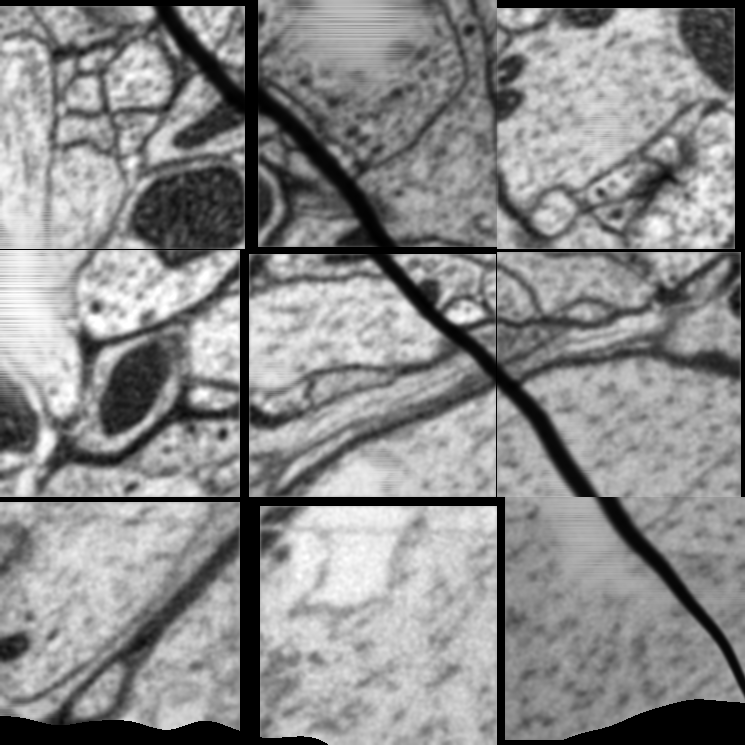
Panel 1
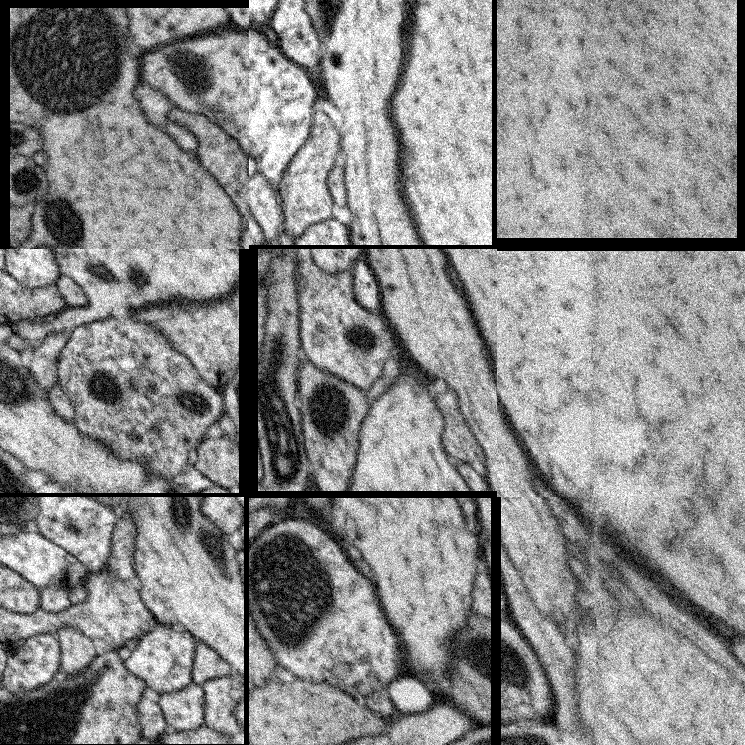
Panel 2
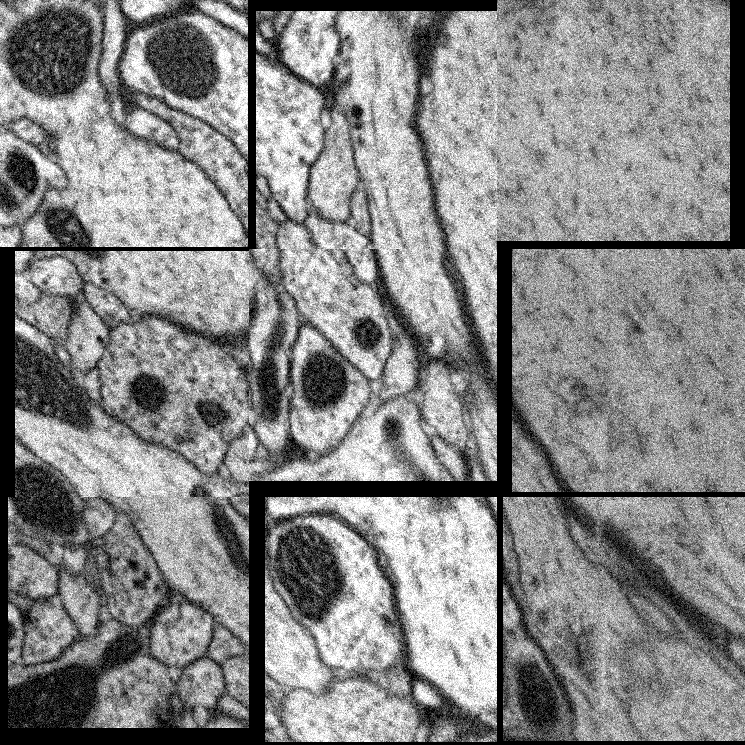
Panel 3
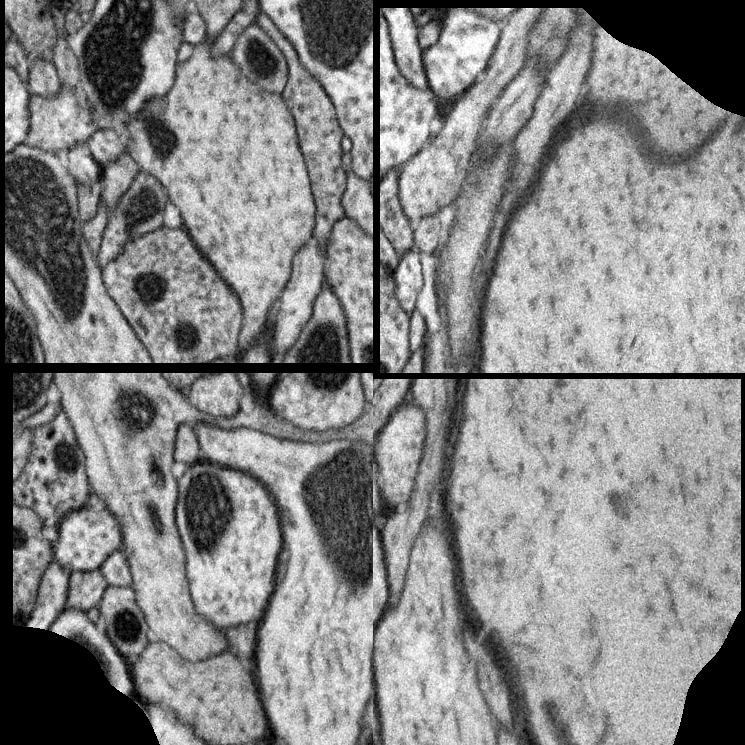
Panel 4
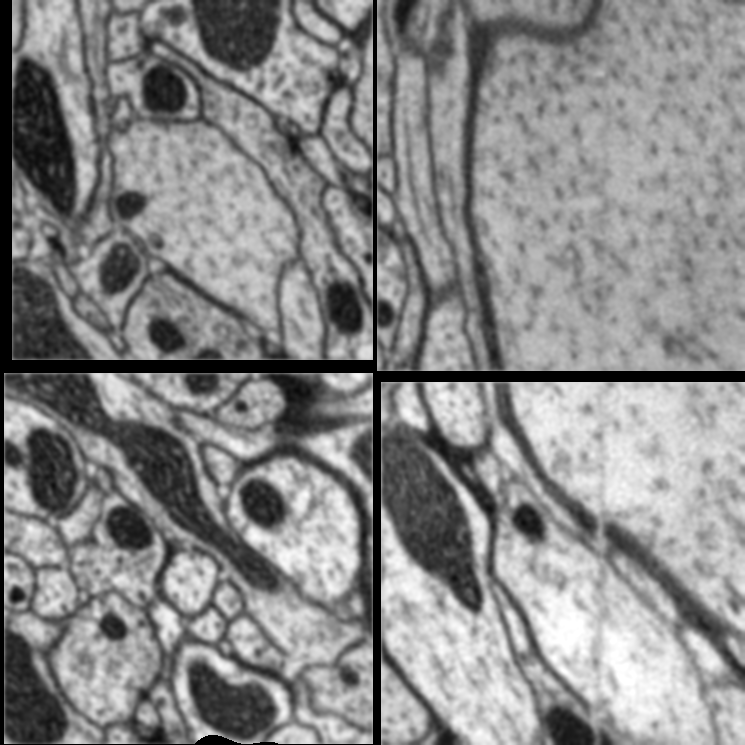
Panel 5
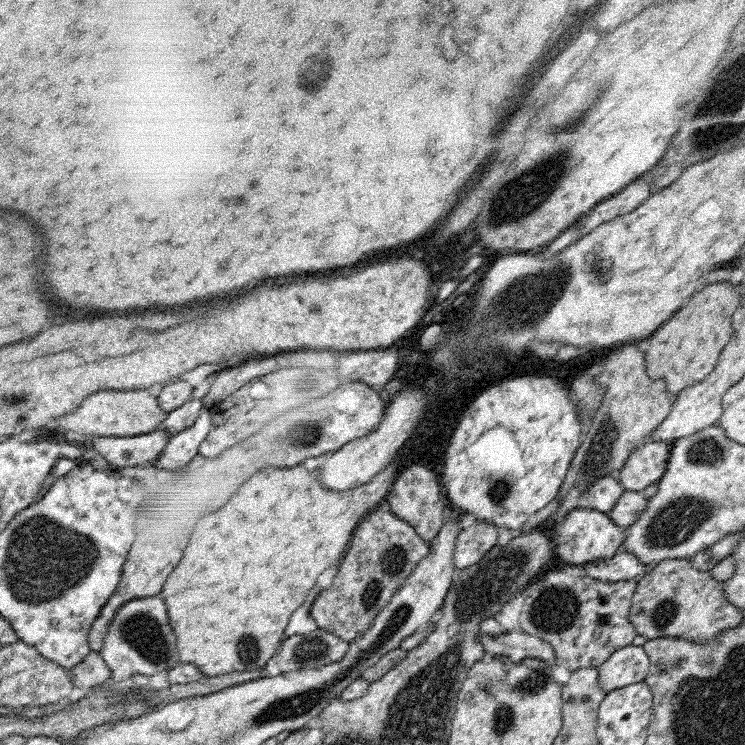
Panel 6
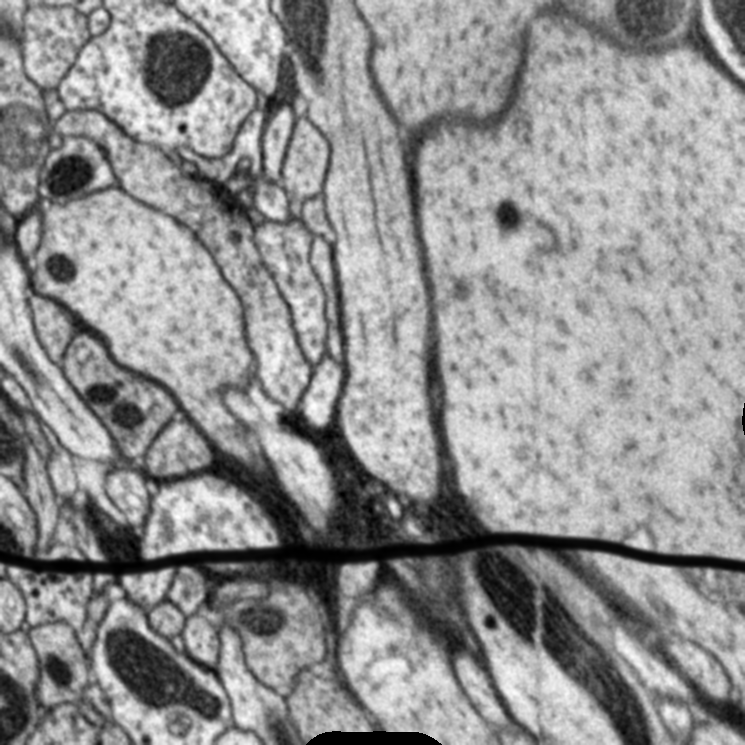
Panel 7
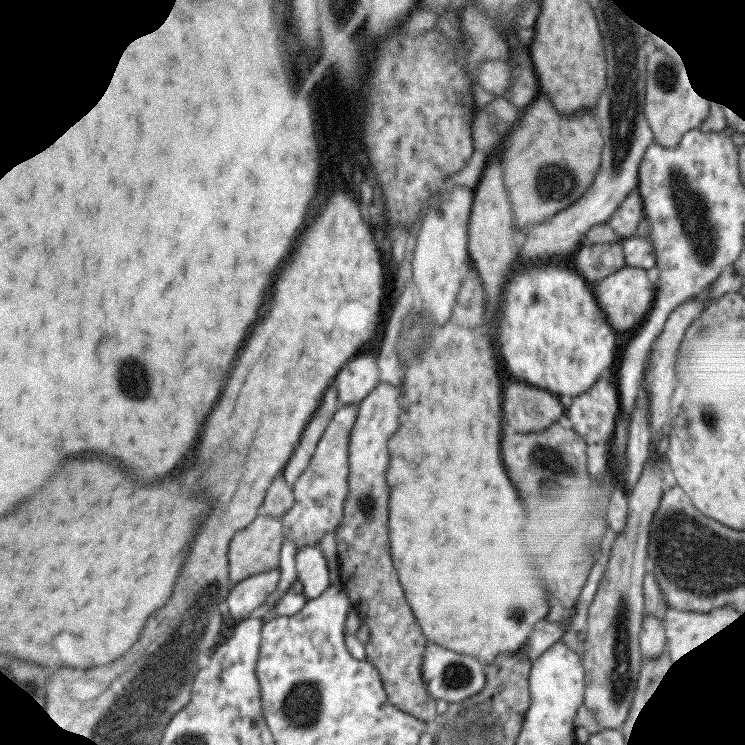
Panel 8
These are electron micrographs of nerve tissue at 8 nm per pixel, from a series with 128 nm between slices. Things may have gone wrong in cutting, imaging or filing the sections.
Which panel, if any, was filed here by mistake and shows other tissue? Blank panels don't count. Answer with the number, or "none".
none

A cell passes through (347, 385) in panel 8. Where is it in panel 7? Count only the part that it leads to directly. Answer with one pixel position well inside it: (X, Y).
(317, 405)

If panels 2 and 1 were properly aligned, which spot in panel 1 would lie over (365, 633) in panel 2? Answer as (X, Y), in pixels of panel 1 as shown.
(152, 292)

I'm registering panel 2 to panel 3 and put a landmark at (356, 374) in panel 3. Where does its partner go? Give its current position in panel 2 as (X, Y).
(365, 384)

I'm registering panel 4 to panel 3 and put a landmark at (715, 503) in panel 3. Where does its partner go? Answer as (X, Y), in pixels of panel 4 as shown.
(604, 651)

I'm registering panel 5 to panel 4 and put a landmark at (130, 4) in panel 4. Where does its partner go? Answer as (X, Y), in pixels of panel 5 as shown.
(26, 84)

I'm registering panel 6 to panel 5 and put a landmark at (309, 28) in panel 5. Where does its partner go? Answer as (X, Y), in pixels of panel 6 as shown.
(51, 499)

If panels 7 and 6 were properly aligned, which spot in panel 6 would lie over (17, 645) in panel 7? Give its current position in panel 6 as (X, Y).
(655, 651)

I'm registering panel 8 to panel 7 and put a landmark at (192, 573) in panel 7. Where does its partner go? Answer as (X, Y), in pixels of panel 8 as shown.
(604, 268)

